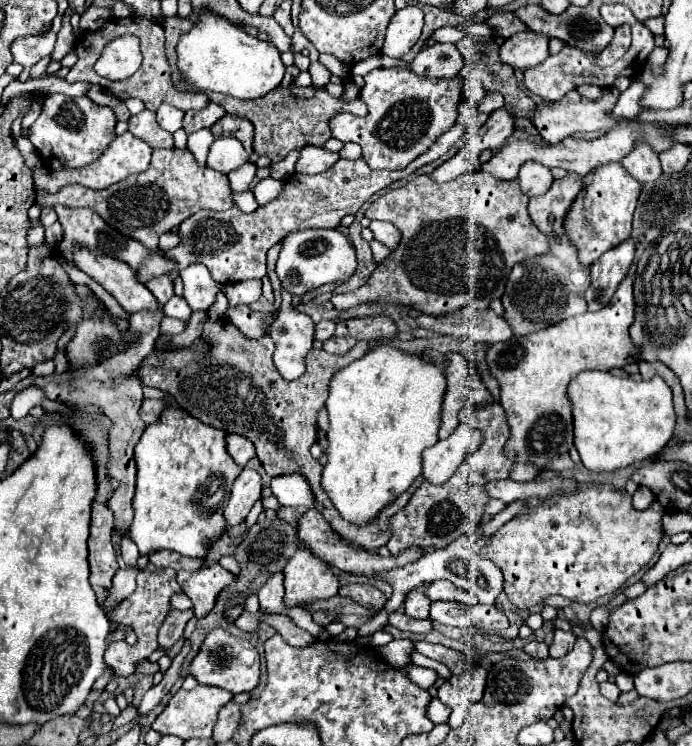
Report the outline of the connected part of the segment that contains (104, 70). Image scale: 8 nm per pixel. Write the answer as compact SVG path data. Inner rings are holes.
M118 37L104 47L104 53L94 65L100 77L110 81L124 81L138 71L142 63L138 37Z

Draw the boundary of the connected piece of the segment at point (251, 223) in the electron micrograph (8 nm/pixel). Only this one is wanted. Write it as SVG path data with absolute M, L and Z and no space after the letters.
M454 125L444 133L430 151L414 159L402 171L374 171L364 159L348 161L340 159L332 169L320 175L290 175L284 181L278 201L270 201L258 211L246 215L232 207L228 211L198 211L188 217L178 229L182 233L182 243L176 249L166 251L168 259L178 263L178 269L186 269L192 263L204 263L220 285L238 283L246 279L262 279L266 275L266 253L270 247L280 243L290 231L296 229L318 229L318 227L340 227L340 219L348 213L356 213L374 193L386 189L402 177L410 177L422 165L442 157L454 143L464 135L462 125Z

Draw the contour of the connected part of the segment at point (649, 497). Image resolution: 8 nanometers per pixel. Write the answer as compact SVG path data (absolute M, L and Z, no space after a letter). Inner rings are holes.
M638 487L638 491L634 493L634 507L636 509L646 509L652 501L654 501L652 491L648 487Z

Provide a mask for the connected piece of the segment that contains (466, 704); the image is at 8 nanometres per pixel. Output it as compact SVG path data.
M472 661L472 667L468 673L464 673L462 677L452 675L450 681L438 689L438 699L452 709L450 719L448 719L450 729L460 727L464 723L468 709L476 701L480 701L484 693L484 685L486 685L486 673L488 671L484 667Z

